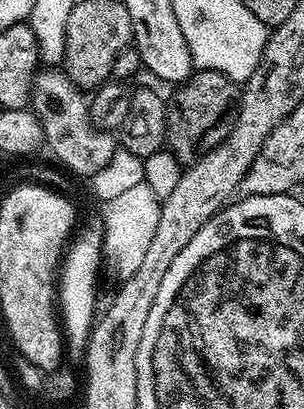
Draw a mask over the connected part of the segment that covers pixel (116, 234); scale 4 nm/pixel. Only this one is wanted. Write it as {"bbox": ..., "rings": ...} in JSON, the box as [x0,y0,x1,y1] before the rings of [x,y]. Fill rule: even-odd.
{"bbox":[101,182,161,280],"rings":[[[146,182],[118,194],[103,203],[101,213],[104,220],[104,260],[113,268],[117,279],[123,280],[138,270],[147,253],[151,239],[158,228],[161,201]]]}

